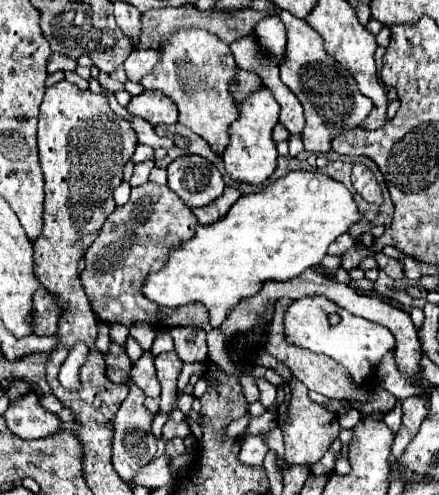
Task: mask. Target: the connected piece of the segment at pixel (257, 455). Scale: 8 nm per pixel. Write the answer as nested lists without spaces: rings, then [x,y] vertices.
[[[245,435],[241,441],[241,451],[237,455],[239,463],[249,465],[249,467],[261,467],[263,459],[269,451],[269,447],[263,441],[263,435]]]

